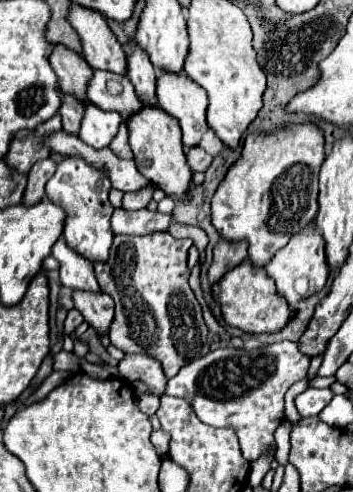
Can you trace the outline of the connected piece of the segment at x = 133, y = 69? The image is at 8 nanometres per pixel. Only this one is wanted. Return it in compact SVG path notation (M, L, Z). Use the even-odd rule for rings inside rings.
M130 38L124 46L128 50L128 78L132 80L138 98L142 100L142 104L156 106L156 68L152 66L152 62L148 62L148 54L144 54L140 46L136 46L134 38Z

